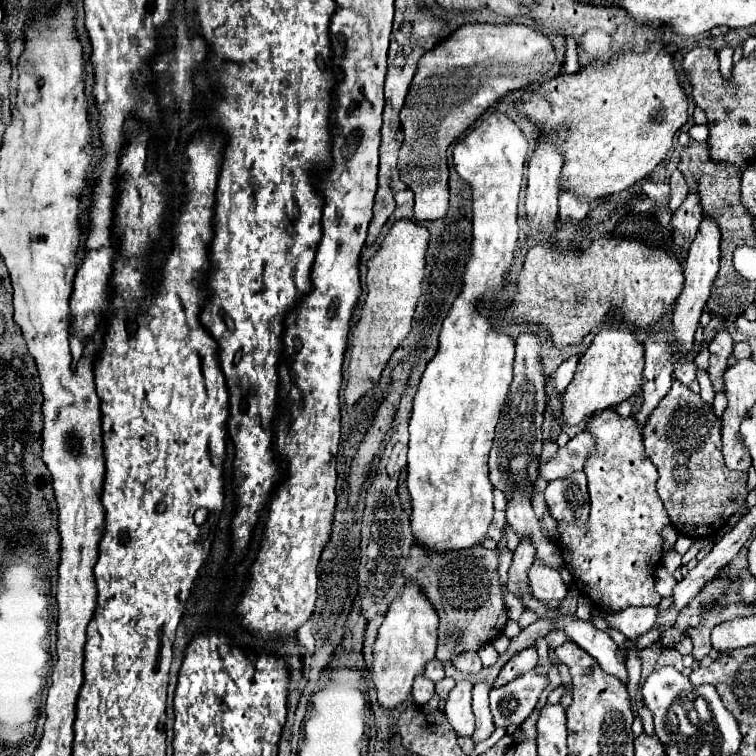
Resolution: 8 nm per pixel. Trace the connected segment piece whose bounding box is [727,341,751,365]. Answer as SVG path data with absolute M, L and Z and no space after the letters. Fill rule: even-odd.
M743 341L743 343L735 343L733 347L733 353L731 353L731 359L727 361L727 365L735 365L737 361L741 361L743 357L749 357L751 355L751 347Z

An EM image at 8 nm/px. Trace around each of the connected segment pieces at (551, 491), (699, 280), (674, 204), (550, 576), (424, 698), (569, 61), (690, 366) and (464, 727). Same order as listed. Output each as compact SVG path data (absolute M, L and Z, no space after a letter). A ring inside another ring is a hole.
M573 471L567 479L549 481L545 501L557 521L585 523L589 517L587 477L583 471Z
M705 215L701 225L699 225L699 231L697 231L697 235L689 247L689 255L687 255L685 271L683 271L685 273L685 287L677 299L673 319L671 319L673 321L673 335L681 347L681 353L689 353L693 349L695 329L697 329L701 311L707 305L707 299L711 295L711 285L713 285L717 271L719 271L719 241L721 241L721 233L719 233L715 219Z
M679 169L671 173L671 177L669 177L669 187L671 187L669 207L671 207L671 211L675 211L675 209L683 203L685 195L687 195L687 191L689 191L689 187L687 187L687 183L685 183L685 179L683 179L683 173L681 173Z
M535 563L527 571L531 591L537 599L541 601L551 601L551 599L563 599L567 595L567 585L563 583L561 575L553 567L543 567L543 563Z
M425 675L415 677L411 695L413 695L413 701L415 701L417 705L425 705L425 703L431 699L433 693L435 693L435 683L431 683L431 679L427 679Z
M567 35L567 53L565 53L565 73L577 73L579 63L577 63L577 41Z
M677 361L675 363L675 379L679 379L683 385L691 385L691 381L695 379L695 363L693 361Z
M469 679L459 681L451 689L443 709L457 735L473 735L475 731L475 719L471 711L471 691L473 691L473 681Z

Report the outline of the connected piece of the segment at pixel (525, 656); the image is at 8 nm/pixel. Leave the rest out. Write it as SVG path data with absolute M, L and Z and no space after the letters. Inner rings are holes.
M535 647L523 649L519 655L515 655L511 661L507 661L507 665L503 667L503 671L501 671L499 677L495 679L493 687L503 687L503 685L507 685L511 679L515 679L515 677L531 671L535 665L537 665L537 651L535 651Z

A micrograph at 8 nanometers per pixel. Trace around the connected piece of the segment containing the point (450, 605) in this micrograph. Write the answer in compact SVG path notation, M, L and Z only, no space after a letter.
M413 543L409 557L407 557L407 567L403 571L407 581L417 581L429 601L433 603L437 615L439 615L439 647L437 647L437 659L449 661L457 653L463 651L477 651L481 645L493 641L505 627L507 623L507 609L503 603L503 593L499 587L497 579L497 551L485 549L483 545L475 545L471 549L459 549L459 551L445 551L437 553L431 549L425 549L417 543Z

